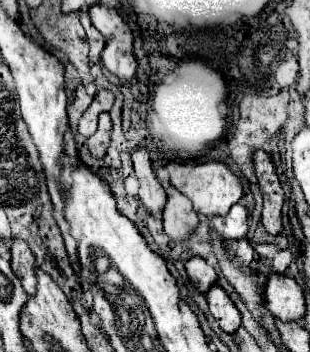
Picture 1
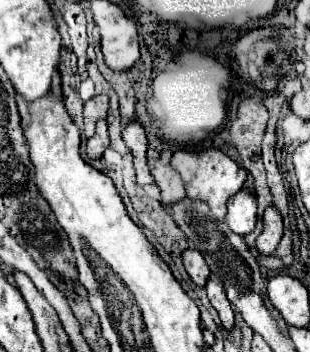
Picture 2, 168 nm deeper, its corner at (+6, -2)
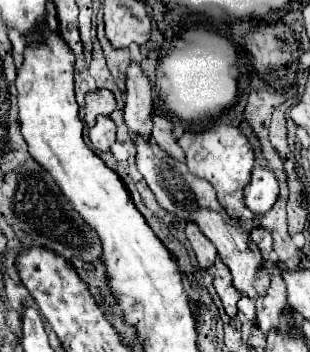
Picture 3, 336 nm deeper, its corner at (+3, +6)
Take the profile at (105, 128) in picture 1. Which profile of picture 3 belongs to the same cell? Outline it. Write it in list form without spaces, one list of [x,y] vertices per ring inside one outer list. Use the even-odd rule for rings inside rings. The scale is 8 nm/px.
[[[100,116],[96,126],[90,128],[90,142],[96,150],[110,150],[110,146],[114,144],[116,140],[116,128],[114,128],[114,122],[110,116]]]

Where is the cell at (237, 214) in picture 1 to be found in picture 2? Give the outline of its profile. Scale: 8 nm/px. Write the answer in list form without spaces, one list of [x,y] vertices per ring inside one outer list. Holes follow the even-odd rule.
[[[249,188],[239,190],[229,200],[225,222],[239,236],[251,234],[255,230],[255,224],[257,224],[257,196]]]

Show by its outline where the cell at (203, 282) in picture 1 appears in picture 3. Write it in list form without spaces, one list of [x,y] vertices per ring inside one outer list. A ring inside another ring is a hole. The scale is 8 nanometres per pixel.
[[[188,224],[184,232],[186,232],[186,238],[190,240],[190,246],[192,246],[194,254],[196,254],[198,266],[204,268],[204,270],[210,270],[214,266],[214,262],[216,262],[214,244],[206,236],[202,236],[202,232],[198,230],[196,224]]]

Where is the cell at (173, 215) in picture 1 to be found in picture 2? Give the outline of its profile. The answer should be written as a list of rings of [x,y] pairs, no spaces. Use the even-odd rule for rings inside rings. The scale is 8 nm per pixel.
[[[161,160],[151,162],[151,174],[161,188],[161,204],[171,206],[175,200],[185,198],[185,188],[179,172],[171,164],[163,164]]]

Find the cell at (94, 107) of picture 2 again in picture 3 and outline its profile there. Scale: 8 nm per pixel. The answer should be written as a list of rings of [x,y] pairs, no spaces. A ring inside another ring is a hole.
[[[94,90],[86,94],[86,124],[92,128],[96,124],[96,116],[112,114],[116,108],[114,94],[110,90]]]

